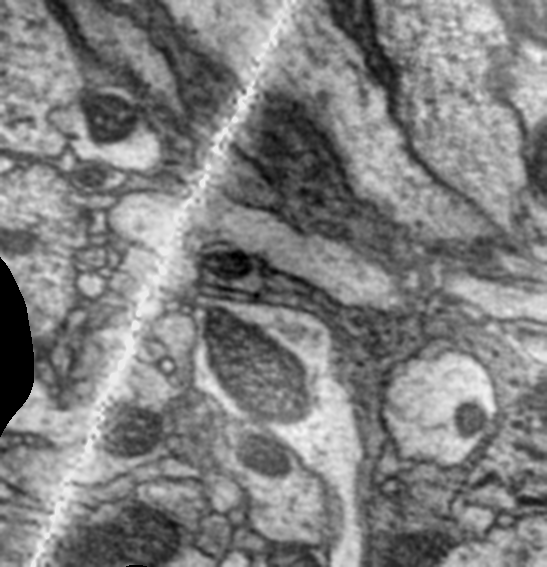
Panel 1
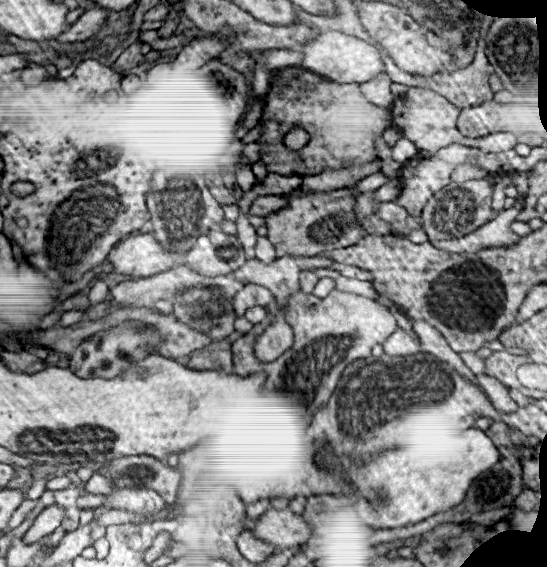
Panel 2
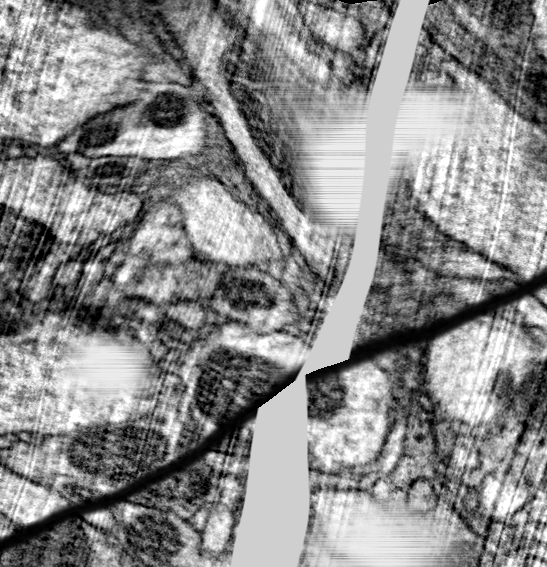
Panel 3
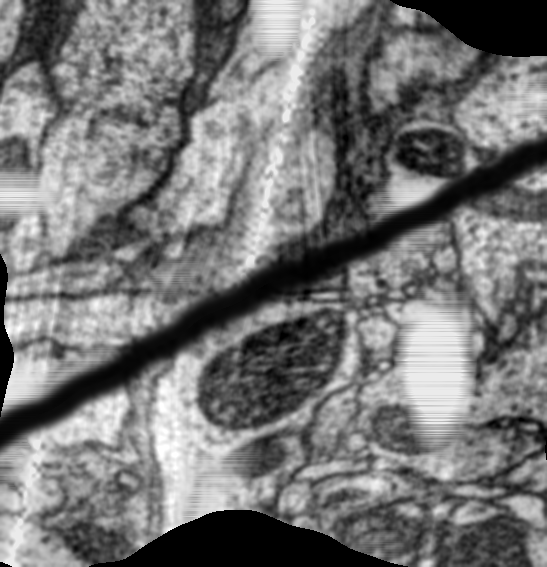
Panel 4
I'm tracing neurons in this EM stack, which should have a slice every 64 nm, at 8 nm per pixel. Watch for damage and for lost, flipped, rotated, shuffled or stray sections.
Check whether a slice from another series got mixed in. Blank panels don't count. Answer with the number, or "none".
2

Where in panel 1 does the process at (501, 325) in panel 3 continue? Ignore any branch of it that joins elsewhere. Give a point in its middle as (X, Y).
(436, 410)

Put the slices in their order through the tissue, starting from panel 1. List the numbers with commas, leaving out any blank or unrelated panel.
1, 4, 3

